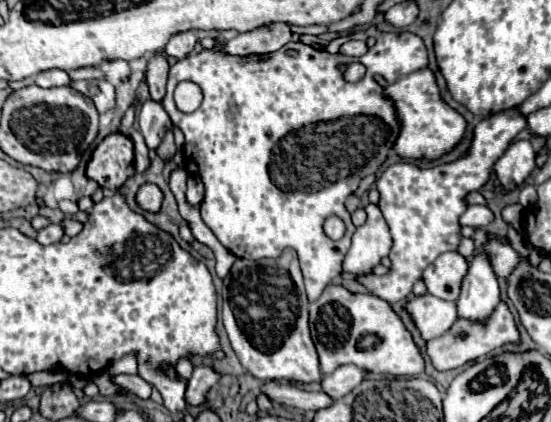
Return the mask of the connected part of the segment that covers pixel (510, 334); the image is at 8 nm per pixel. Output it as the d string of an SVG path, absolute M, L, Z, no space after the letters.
M500 302L498 308L494 310L494 314L482 324L458 318L454 322L454 326L444 336L434 338L434 340L428 342L426 352L428 352L430 360L432 360L432 364L436 366L436 370L452 370L452 368L464 366L466 362L472 362L478 356L484 356L490 350L500 348L500 346L504 346L508 342L518 342L518 330L516 330L516 324L514 324L514 316L506 308L506 304Z

